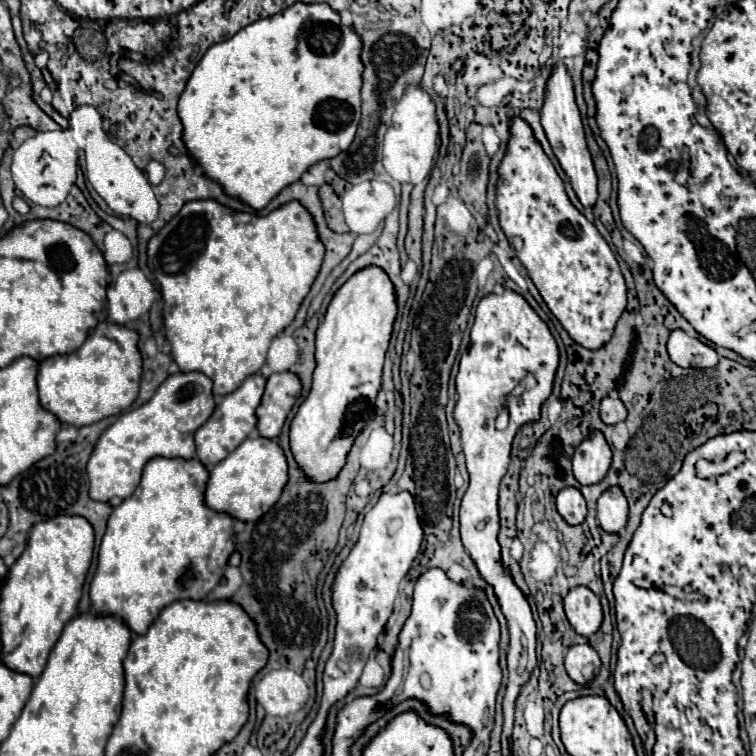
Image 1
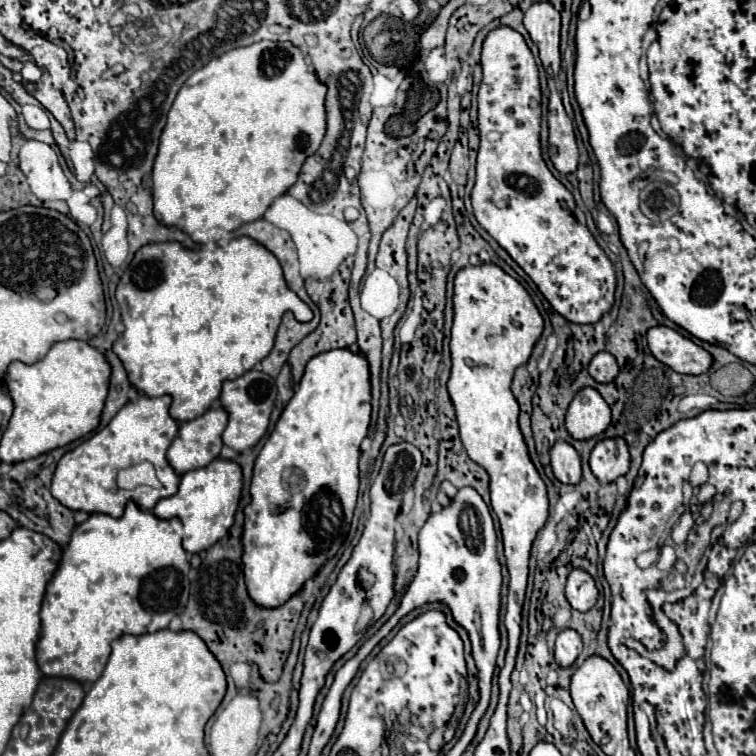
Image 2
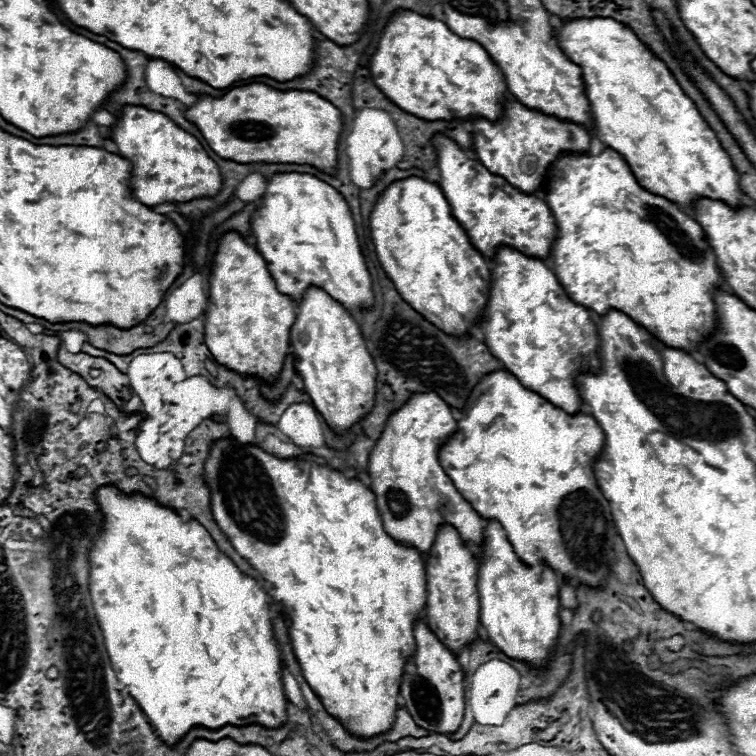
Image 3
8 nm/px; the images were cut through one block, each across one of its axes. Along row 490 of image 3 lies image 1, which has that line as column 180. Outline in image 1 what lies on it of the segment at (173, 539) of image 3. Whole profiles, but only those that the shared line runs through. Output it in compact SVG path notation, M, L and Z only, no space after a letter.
M292 4L284 12L256 20L256 22L244 26L232 38L214 44L212 48L208 48L208 52L202 56L202 60L194 68L194 72L192 72L192 76L190 76L182 96L178 100L178 116L184 126L182 140L188 148L190 158L194 158L204 168L204 174L210 180L222 184L222 190L226 192L226 196L238 198L240 202L244 202L252 210L262 210L274 196L278 196L278 192L282 188L300 180L300 176L312 164L338 156L354 140L354 134L356 134L356 128L360 122L360 88L362 88L360 50L362 50L362 40L358 40L358 34L354 32L354 28L342 26L340 16L328 4Z

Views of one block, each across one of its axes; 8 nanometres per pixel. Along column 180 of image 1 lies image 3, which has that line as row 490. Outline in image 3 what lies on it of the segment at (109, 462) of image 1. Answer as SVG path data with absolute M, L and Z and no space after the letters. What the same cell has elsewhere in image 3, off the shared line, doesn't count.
M412 394L404 406L394 410L376 440L368 472L376 506L384 520L386 532L422 554L426 554L436 538L440 524L450 522L458 528L462 540L482 544L484 520L470 502L456 490L454 482L442 470L438 460L438 446L456 430L456 420L450 406L438 394Z

